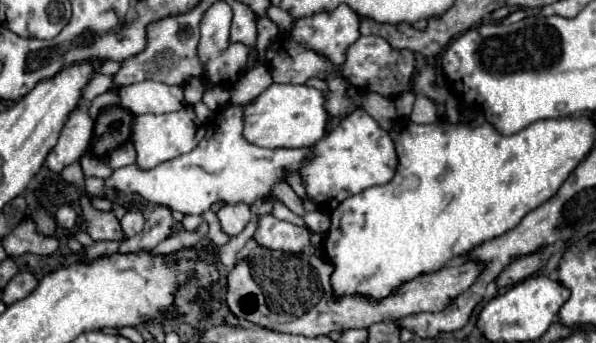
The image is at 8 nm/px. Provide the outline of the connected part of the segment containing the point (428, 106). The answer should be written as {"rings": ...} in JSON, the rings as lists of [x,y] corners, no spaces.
{"rings":[[[416,97],[414,103],[414,111],[410,115],[412,123],[420,123],[420,125],[428,125],[428,123],[436,123],[438,121],[438,109],[436,103],[426,99],[426,97]]]}

